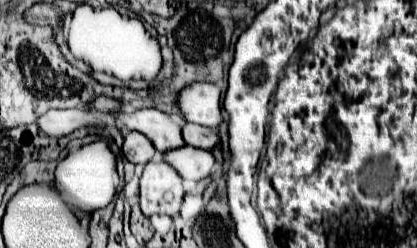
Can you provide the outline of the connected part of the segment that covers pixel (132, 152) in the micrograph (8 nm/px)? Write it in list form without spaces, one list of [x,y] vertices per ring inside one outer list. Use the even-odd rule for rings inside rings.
[[[130,132],[128,136],[124,136],[124,144],[122,144],[122,154],[126,156],[128,162],[132,164],[146,164],[152,160],[154,156],[154,146],[150,144],[150,140],[140,134],[140,132]]]

